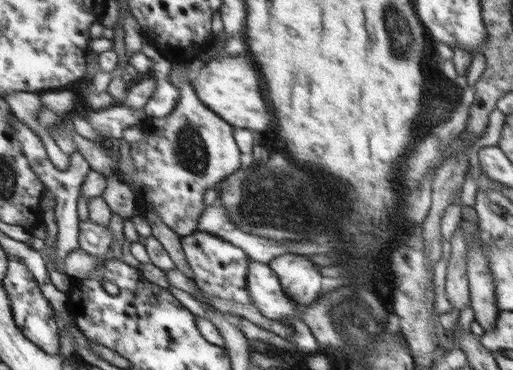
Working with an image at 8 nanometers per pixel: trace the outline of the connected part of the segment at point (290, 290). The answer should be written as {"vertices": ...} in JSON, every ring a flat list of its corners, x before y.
{"vertices":[[282,254,268,264,278,273,282,288,297,307,309,307,317,301,323,278,311,260,297,254]]}

